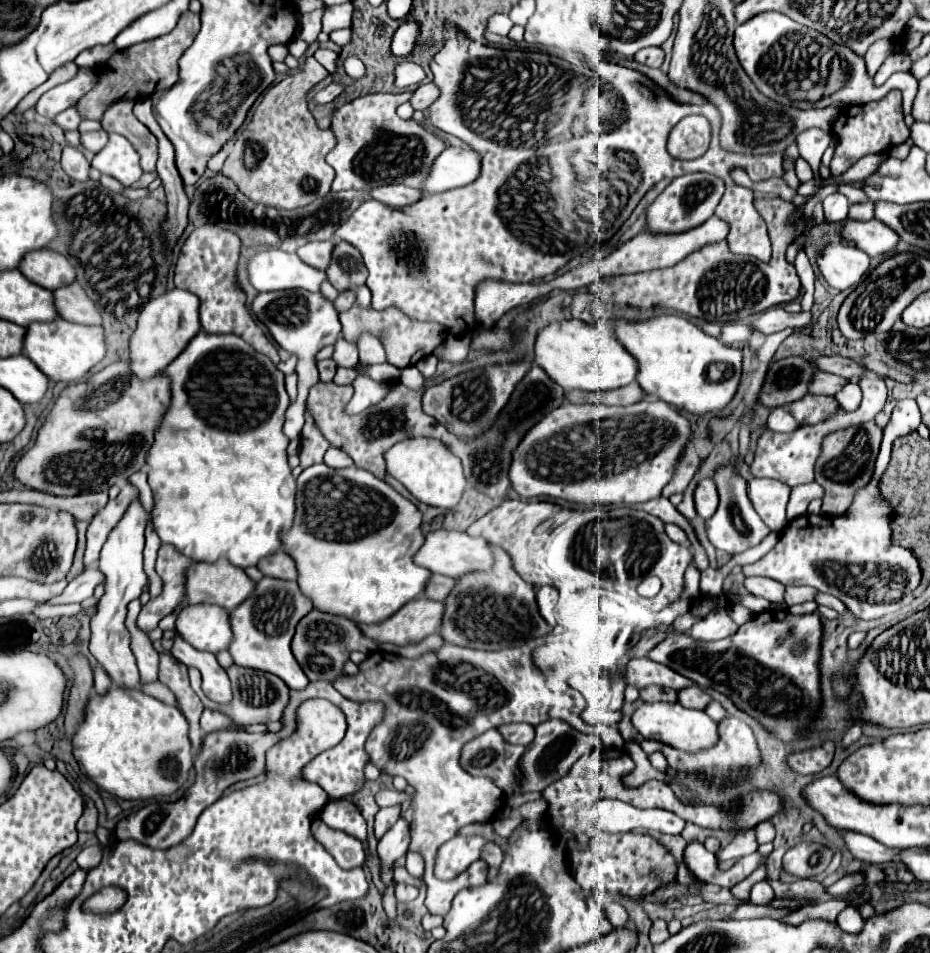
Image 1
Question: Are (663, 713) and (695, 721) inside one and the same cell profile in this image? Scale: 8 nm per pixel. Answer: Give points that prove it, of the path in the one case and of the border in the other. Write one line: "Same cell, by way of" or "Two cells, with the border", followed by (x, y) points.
Same cell, by way of (679, 720)

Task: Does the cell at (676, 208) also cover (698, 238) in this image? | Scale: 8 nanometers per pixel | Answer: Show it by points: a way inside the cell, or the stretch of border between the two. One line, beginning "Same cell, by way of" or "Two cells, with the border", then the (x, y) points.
Two cells, with the border (641, 233), (650, 233), (654, 236), (681, 234), (697, 228), (700, 224), (706, 222), (708, 218), (715, 215)

